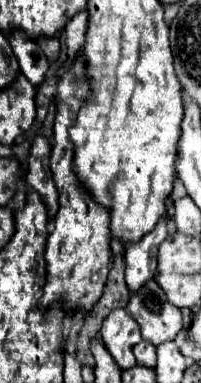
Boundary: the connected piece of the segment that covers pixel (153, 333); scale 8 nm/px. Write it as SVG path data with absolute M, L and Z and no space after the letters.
M150 280L136 292L136 296L130 298L128 310L138 322L142 338L152 346L174 340L182 330L180 310L170 304L168 298L164 298L164 292L156 284L156 280Z

